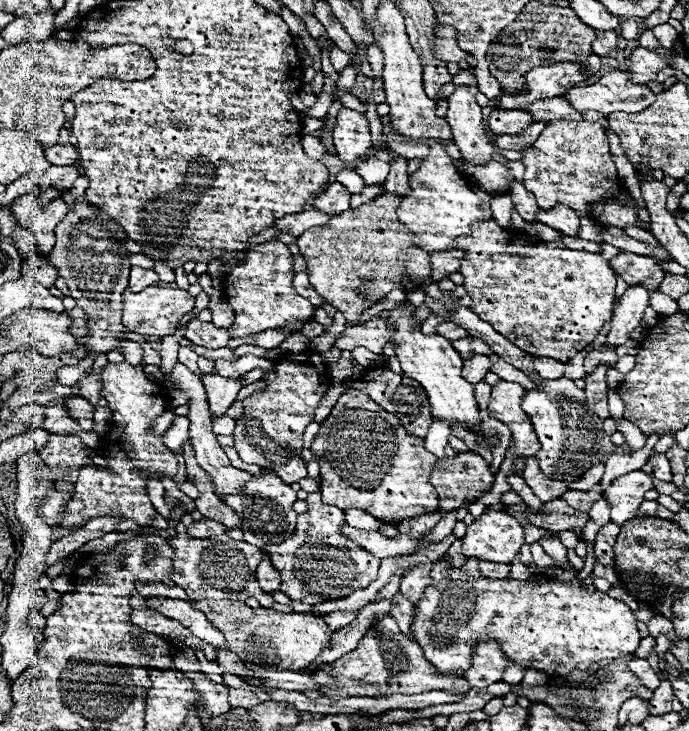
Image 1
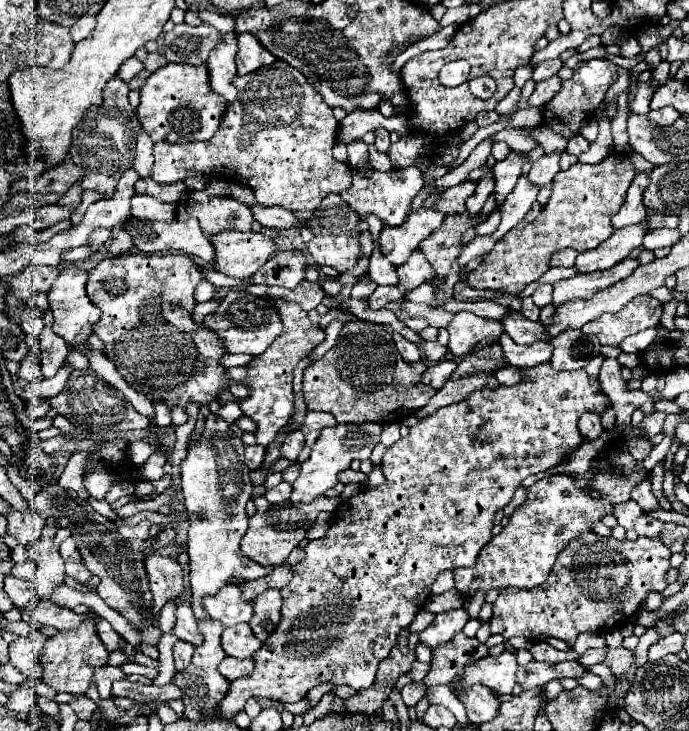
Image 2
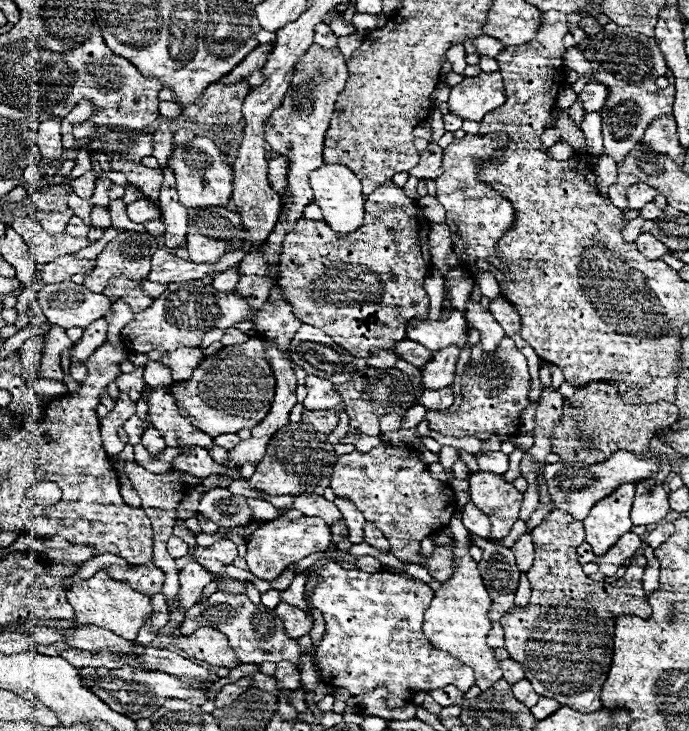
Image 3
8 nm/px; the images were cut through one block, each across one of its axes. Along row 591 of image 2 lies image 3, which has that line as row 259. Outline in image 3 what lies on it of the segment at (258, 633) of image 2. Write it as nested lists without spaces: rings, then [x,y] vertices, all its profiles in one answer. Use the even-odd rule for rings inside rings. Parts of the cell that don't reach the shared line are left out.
[[[312,44],[310,50],[300,58],[296,64],[288,94],[282,100],[282,106],[276,108],[266,120],[264,120],[264,140],[270,144],[274,152],[280,152],[290,160],[290,180],[288,180],[288,194],[292,194],[292,200],[286,208],[282,208],[282,214],[278,218],[278,226],[274,226],[272,234],[266,240],[264,246],[264,258],[266,262],[274,264],[280,258],[282,252],[282,240],[288,230],[292,230],[294,222],[302,218],[304,208],[312,202],[312,188],[308,184],[308,176],[312,170],[320,168],[322,162],[322,144],[324,134],[334,110],[336,96],[344,90],[344,82],[348,78],[348,70],[344,64],[344,58],[340,50],[322,50],[318,44]]]

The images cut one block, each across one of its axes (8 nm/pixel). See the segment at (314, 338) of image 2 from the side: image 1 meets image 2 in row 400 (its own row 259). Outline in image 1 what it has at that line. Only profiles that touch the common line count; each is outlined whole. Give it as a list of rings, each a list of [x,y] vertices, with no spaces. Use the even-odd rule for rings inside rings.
[[[272,240],[250,248],[240,264],[224,278],[224,298],[234,310],[234,324],[228,328],[232,338],[244,338],[268,328],[282,328],[288,322],[308,322],[314,316],[314,306],[294,292],[292,284],[292,252],[286,244]]]

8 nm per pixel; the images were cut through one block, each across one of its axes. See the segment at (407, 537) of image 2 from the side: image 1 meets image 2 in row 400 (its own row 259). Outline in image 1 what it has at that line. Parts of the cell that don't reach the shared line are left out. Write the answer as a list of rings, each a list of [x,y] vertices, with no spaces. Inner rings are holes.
[[[494,220],[476,222],[469,236],[456,238],[452,250],[464,250],[458,272],[464,276],[466,294],[472,298],[470,308],[484,322],[490,322],[498,334],[534,358],[554,358],[564,364],[570,362],[574,354],[594,342],[604,322],[612,316],[616,274],[600,254],[570,250],[564,248],[562,242],[534,240],[522,232],[500,228]]]

